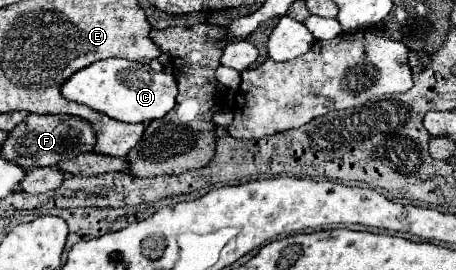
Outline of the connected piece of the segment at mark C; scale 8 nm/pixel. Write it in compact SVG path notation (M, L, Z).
M106 58L90 64L76 74L72 74L62 84L62 96L84 104L96 112L108 114L120 122L152 122L156 118L164 118L176 104L178 86L176 78L170 72L152 72L148 64L130 62L122 58Z

